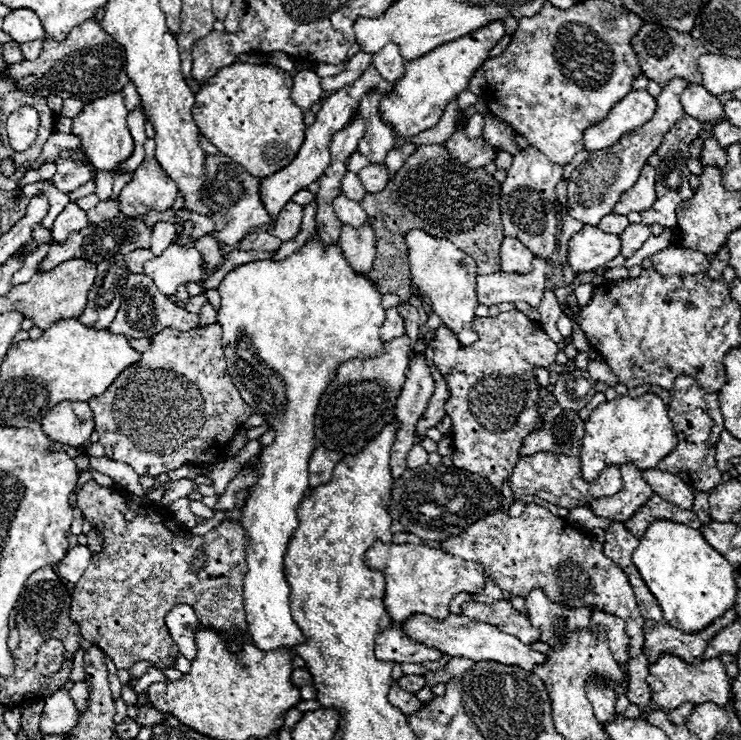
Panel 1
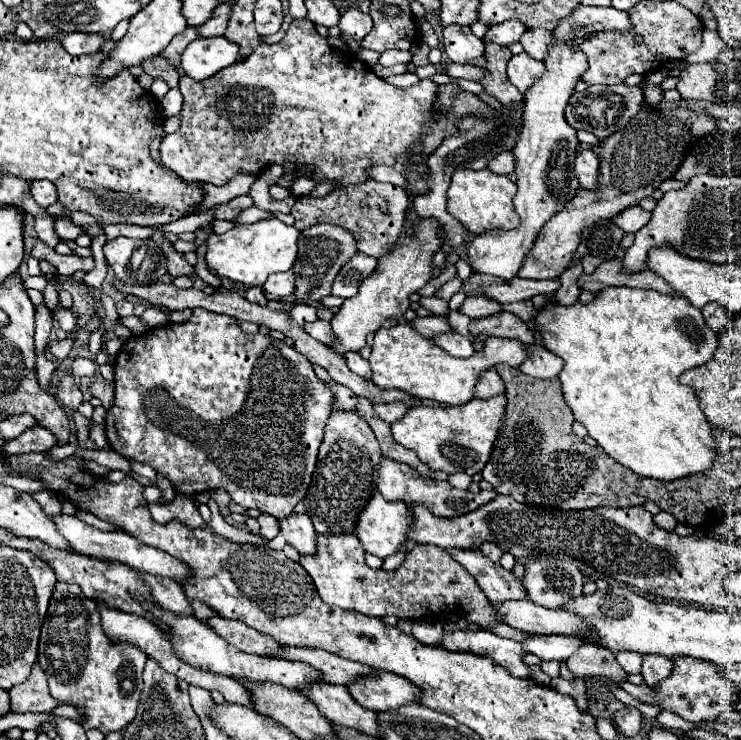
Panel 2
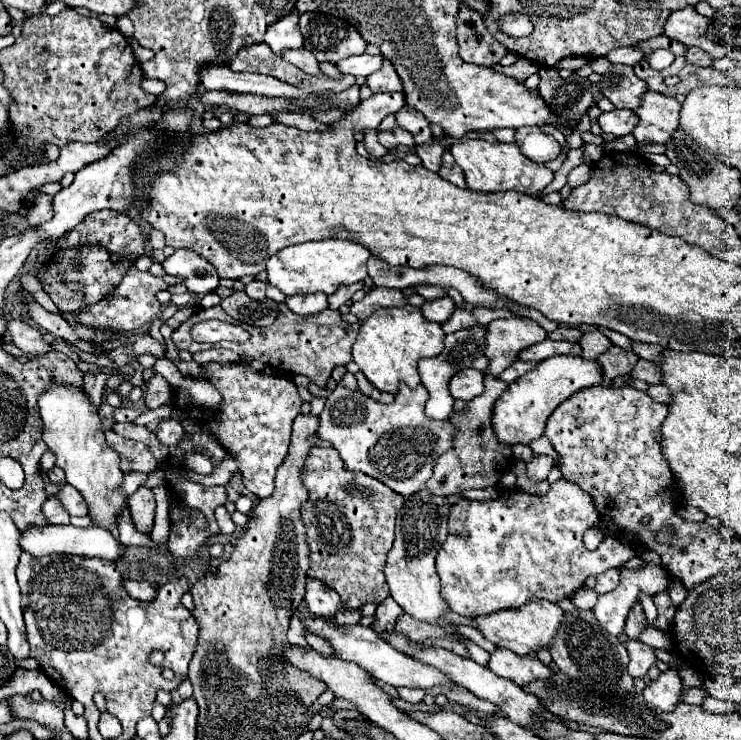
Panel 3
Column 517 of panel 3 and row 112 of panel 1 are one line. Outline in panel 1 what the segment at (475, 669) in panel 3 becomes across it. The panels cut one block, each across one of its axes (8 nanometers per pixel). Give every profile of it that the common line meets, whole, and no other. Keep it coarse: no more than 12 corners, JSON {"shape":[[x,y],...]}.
{"shape":[[700,84],[682,92],[684,112],[698,122],[724,116],[722,102]]}

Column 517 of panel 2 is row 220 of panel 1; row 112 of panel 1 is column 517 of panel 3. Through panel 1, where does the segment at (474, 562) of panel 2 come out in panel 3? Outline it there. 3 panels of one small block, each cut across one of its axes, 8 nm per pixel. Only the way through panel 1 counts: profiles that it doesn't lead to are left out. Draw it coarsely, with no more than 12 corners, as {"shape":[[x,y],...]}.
{"shape":[[496,648],[488,670],[524,686],[550,678],[536,654],[518,656]]}

